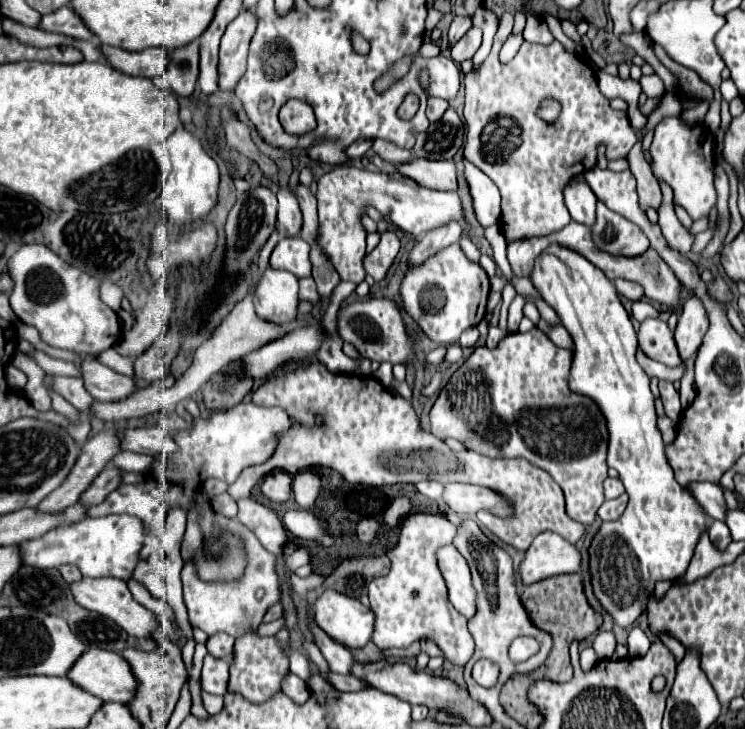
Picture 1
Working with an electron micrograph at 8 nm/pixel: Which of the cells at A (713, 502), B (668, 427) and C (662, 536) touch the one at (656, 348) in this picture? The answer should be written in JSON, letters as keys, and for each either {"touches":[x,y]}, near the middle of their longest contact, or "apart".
{"A":"apart","B":"apart","C":{"touches":[637,337]}}

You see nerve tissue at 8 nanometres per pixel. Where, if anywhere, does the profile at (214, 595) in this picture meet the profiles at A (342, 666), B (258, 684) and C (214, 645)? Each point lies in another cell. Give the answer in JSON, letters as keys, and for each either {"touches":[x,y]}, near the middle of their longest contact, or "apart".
{"A":"apart","B":{"touches":[245,634]},"C":{"touches":[223,632]}}

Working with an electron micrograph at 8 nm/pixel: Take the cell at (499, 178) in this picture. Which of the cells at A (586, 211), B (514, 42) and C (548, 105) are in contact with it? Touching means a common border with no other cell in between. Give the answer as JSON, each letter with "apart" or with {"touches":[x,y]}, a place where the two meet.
{"A":{"touches":[563,199]},"B":{"touches":[513,56]},"C":{"touches":[538,107]}}

